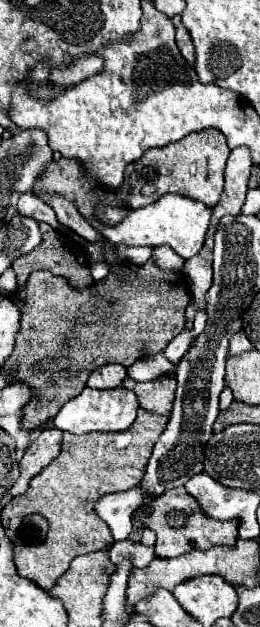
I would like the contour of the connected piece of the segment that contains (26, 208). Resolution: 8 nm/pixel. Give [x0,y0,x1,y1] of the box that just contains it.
[17,193,59,229]

